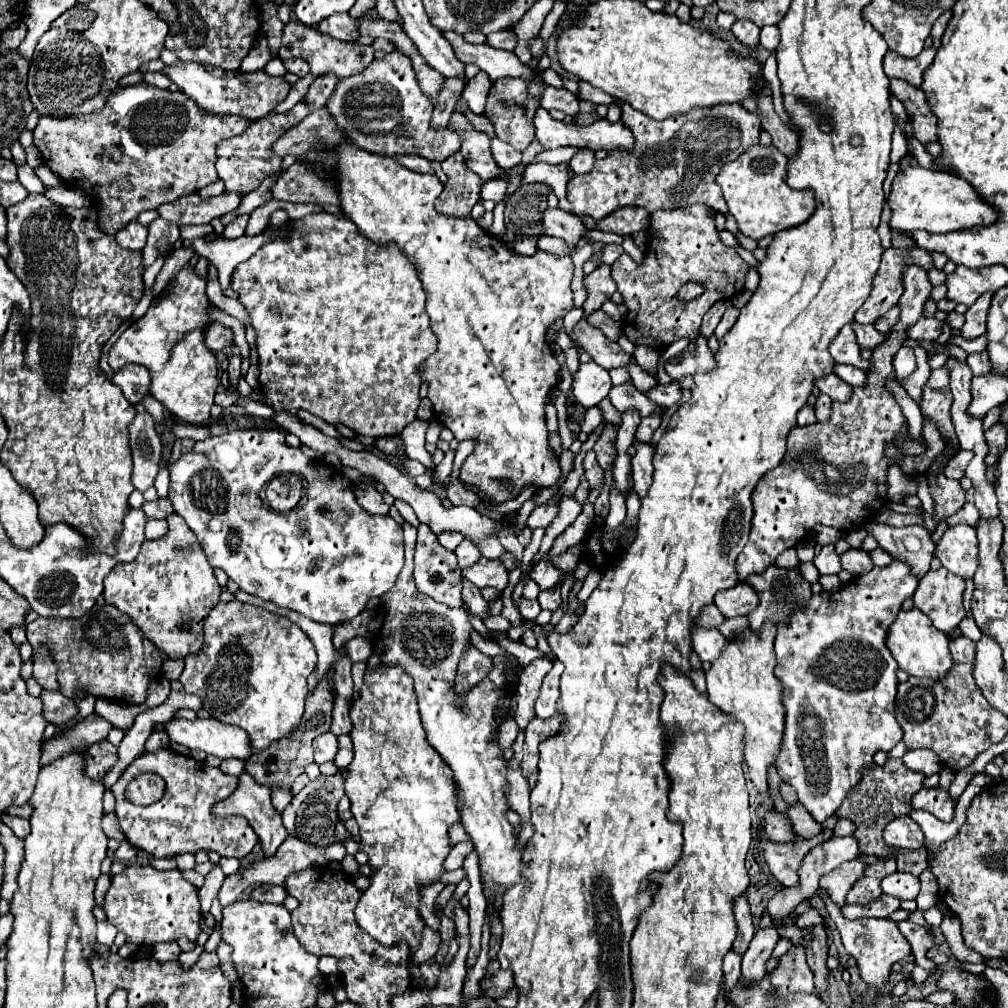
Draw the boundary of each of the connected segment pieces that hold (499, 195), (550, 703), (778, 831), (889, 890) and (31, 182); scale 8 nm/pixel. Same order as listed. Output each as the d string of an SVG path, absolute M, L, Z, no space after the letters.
M495 177L495 179L484 183L480 193L481 200L492 200L498 203L505 197L507 187L509 187L509 179L507 177Z
M557 661L553 669L545 675L543 679L543 693L541 693L541 703L537 701L537 717L547 719L557 711L557 699L559 699L559 677L563 673L563 663Z
M769 809L765 813L765 833L773 843L791 843L797 839L791 829L791 821L787 821L787 817L783 817L777 809Z
M901 871L887 875L881 883L883 893L893 895L897 899L915 899L919 895L919 887L921 887L919 877L911 873L901 873Z
M29 165L19 167L19 181L25 185L25 189L29 193L43 193L45 195L45 185L39 181L39 177L35 175L35 171Z

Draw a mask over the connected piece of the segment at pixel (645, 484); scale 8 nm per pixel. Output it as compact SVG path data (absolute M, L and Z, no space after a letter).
M635 441L637 455L633 457L633 491L643 499L647 495L647 489L651 487L653 481L653 447L647 443Z

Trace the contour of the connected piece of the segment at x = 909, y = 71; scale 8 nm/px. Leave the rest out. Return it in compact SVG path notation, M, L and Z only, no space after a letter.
M935 47L923 49L923 53L919 53L919 57L913 57L913 59L905 59L889 51L883 59L885 75L907 81L913 87L919 87L923 81L923 71L933 63L933 57L935 57Z

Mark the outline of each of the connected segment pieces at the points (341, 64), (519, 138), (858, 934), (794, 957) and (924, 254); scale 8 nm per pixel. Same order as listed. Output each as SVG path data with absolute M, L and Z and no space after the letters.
M289 21L283 29L283 43L279 49L279 59L293 59L301 57L309 63L313 77L319 77L323 73L335 73L337 79L351 77L355 73L363 73L367 65L373 61L373 47L371 45L353 45L353 43L343 43L337 39L331 39L327 35L321 35L313 27L305 27L303 23Z
M523 79L495 81L487 97L487 117L495 123L495 135L523 151L533 141L533 111L539 107L525 91Z
M819 889L819 897L823 899L827 913L831 917L831 921L837 925L841 939L843 939L843 947L847 949L849 955L853 955L853 959L857 961L859 973L861 973L861 981L869 987L879 991L887 981L889 981L889 973L891 973L891 965L895 961L901 961L905 955L911 953L911 947L907 943L907 939L899 933L895 921L891 919L859 919L859 921L851 921L845 919L841 913L841 907L835 905L831 901L831 897L827 897L827 893L823 893Z
M807 941L793 943L793 947L777 959L777 967L767 975L771 975L771 985L775 985L779 997L813 993L813 971L807 965Z
M887 249L881 259L881 267L873 279L873 289L867 301L861 305L861 309L854 315L854 321L861 324L874 324L883 313L887 313L893 305L899 303L899 297L903 293L901 273L905 263L917 263L923 269L931 269L933 261L929 251L925 249Z

